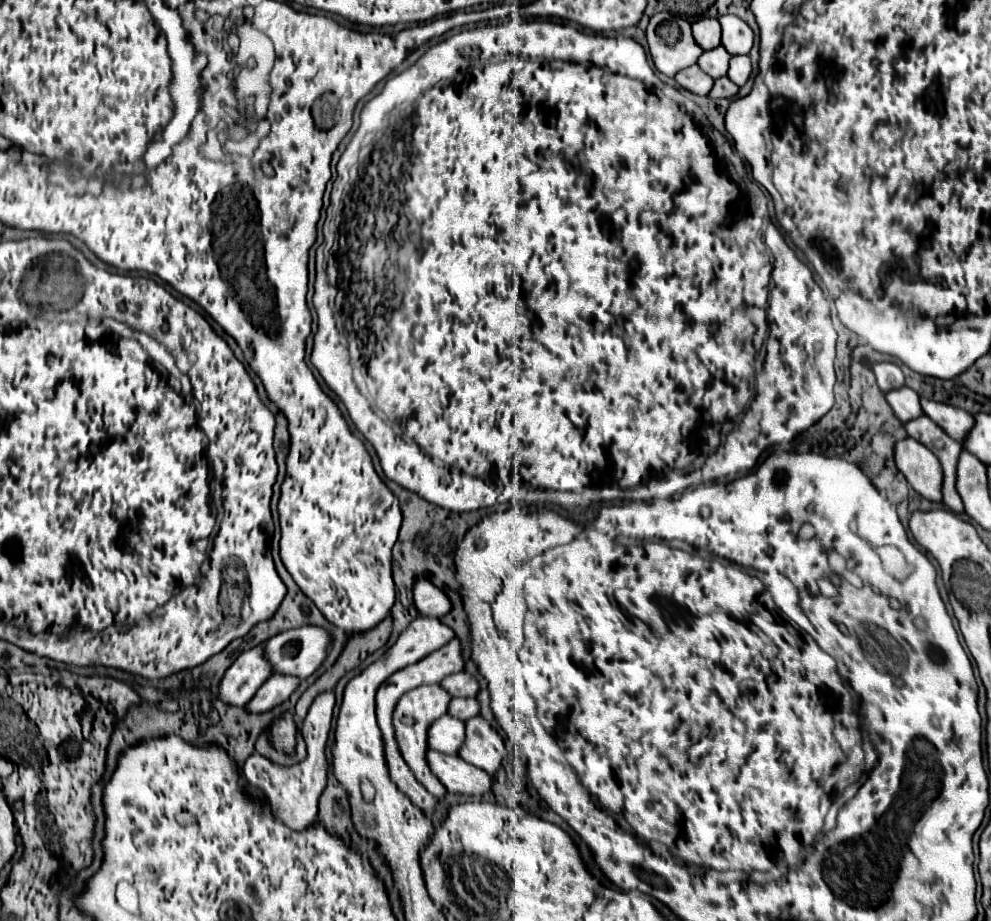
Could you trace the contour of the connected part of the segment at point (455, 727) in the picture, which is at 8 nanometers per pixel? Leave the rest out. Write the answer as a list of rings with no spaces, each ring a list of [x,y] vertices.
[[[442,716],[430,728],[430,748],[444,754],[458,754],[466,742],[466,724],[454,716]]]

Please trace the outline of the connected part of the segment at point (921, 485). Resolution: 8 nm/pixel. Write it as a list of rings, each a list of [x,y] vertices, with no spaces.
[[[904,438],[896,444],[896,466],[908,484],[926,500],[942,502],[942,466],[940,460],[918,440]]]

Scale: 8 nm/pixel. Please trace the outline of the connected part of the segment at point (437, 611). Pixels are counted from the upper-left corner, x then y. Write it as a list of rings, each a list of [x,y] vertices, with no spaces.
[[[420,578],[414,584],[414,604],[422,616],[434,618],[442,618],[452,610],[450,598],[426,578]]]

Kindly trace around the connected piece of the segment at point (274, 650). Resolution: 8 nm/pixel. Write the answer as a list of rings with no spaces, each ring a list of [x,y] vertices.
[[[300,626],[266,640],[274,672],[308,678],[328,656],[332,636],[320,626]]]

